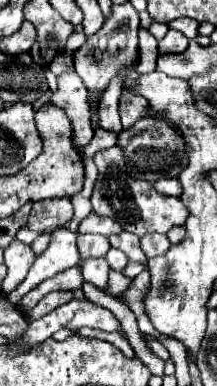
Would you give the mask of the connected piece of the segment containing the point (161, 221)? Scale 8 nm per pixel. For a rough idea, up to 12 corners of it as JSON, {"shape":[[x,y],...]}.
{"shape":[[119,145],[93,157],[91,203],[139,237],[183,225],[179,197],[125,171]]}

